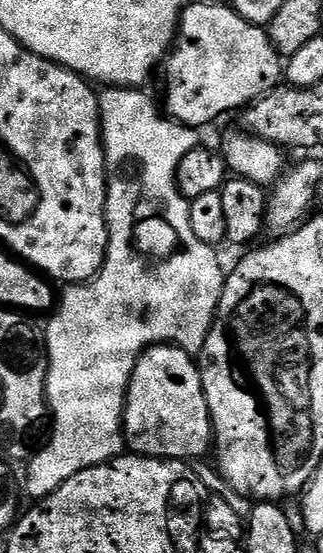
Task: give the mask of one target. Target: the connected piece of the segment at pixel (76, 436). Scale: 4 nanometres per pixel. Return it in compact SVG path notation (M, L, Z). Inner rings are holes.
M108 86L98 96L100 101L100 137L104 140L105 161L111 167L113 164L116 168L122 167L123 164L133 164L136 167L136 176L128 176L125 180L109 179L108 201L104 211L104 216L108 219L108 253L104 259L104 264L100 268L100 273L92 280L82 284L69 284L61 296L59 293L58 303L51 313L51 316L53 315L52 321L49 322L48 329L43 329L42 332L44 347L48 354L46 394L48 395L52 437L46 440L43 447L26 464L26 467L28 467L28 492L33 496L31 499L36 502L45 500L54 490L62 487L67 480L74 478L74 474L99 464L106 464L125 451L124 396L128 393L128 383L132 377L136 360L146 348L152 347L154 344L174 344L178 348L186 349L189 354L203 348L204 340L208 337L208 332L212 328L212 320L216 316L216 307L220 305L222 298L226 272L225 269L220 269L220 260L216 257L217 249L213 245L198 242L198 238L194 238L194 230L190 230L190 210L188 209L190 201L180 193L180 187L176 185L176 167L182 162L182 158L186 158L186 154L190 154L190 150L194 150L201 143L201 133L197 129L189 128L187 124L180 124L177 120L169 118L162 112L160 116L155 102L146 93L147 91L139 88L113 88Z

